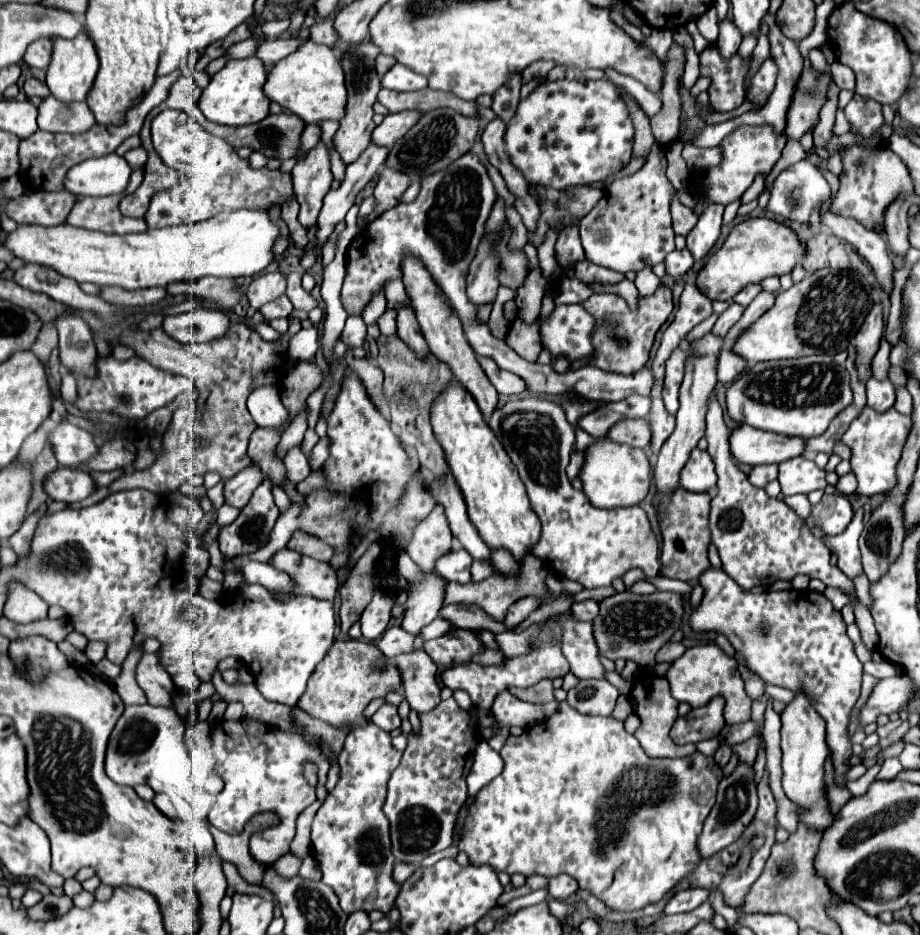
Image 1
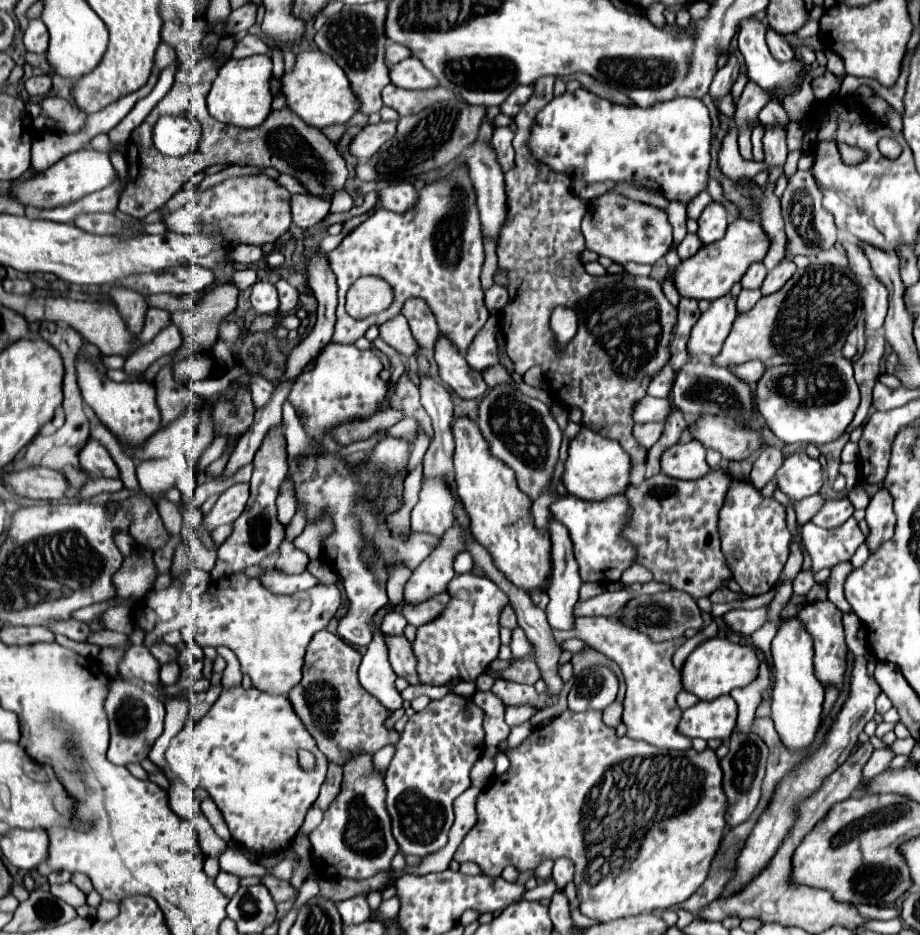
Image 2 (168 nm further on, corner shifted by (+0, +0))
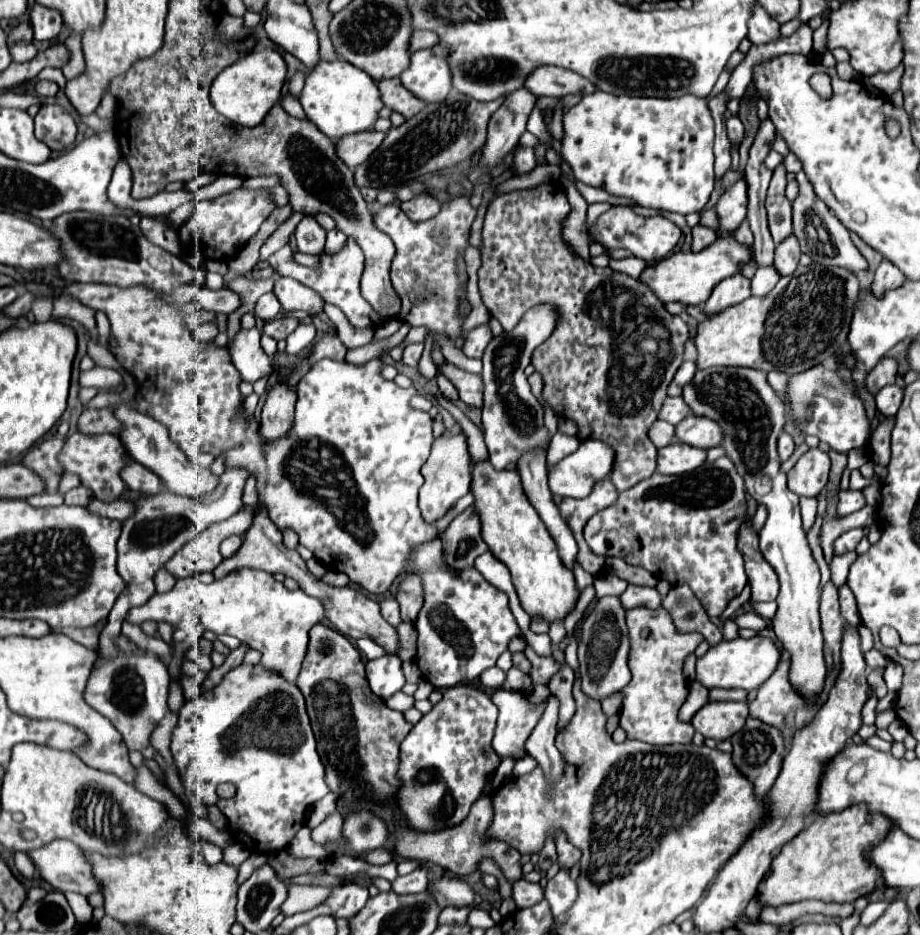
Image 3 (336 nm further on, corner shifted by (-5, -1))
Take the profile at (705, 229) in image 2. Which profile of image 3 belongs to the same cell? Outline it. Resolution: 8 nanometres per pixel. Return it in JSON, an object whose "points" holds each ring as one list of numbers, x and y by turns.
{"points":[[745,178,737,180,717,202,717,214,721,220,721,230,735,230,745,220,747,210,747,182]]}

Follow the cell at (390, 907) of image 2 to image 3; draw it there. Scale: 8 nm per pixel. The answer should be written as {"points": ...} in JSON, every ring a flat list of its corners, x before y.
{"points":[[419,866,417,870,413,870,407,876,397,876,391,882,391,886,397,894,415,894,415,892,427,890,427,868]]}

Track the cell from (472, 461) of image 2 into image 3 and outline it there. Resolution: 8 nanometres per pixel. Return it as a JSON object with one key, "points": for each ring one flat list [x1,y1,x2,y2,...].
{"points":[[491,462,477,464,473,468,471,492,481,516,483,540,491,554,509,568,523,610,529,616,539,616,547,624,571,614,581,592,575,586,573,572,561,562,555,540,533,510,529,498,525,498,519,474,511,470,493,470]]}

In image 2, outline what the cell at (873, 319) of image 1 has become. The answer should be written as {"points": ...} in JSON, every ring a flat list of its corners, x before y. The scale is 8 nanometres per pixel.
{"points":[[870,279,866,287,866,297,864,297,864,313,866,313,866,329,868,331,878,331,884,325,888,311,888,291,878,279]]}

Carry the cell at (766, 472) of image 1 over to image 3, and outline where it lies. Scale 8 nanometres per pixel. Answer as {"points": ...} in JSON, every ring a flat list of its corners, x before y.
{"points":[[783,432,783,434,779,436,779,458,781,458,783,462,789,460,789,456,793,454,793,450,795,450,795,444,793,444,791,434]]}

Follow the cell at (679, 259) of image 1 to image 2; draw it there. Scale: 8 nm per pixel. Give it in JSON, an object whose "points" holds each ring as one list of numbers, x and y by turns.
{"points":[[686,235,686,239,678,245,678,257,684,261,684,259,688,259,688,257,692,257,692,255,696,255,696,251,700,249,700,239,698,239,698,235]]}

